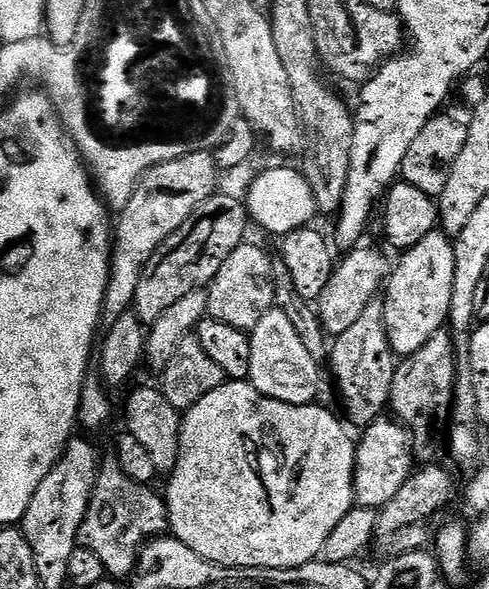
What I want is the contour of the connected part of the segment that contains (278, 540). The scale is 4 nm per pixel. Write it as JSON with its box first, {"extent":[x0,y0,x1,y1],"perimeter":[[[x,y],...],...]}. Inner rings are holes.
{"extent":[164,381,358,569],"perimeter":[[[224,381],[216,389],[204,393],[200,401],[185,408],[179,429],[178,460],[173,471],[169,472],[170,484],[167,485],[166,491],[164,490],[166,511],[170,515],[169,530],[173,538],[188,545],[188,549],[192,549],[209,563],[219,563],[222,567],[288,569],[315,562],[322,555],[322,547],[328,541],[332,529],[340,525],[340,517],[344,517],[344,513],[348,513],[351,507],[355,506],[354,459],[358,455],[355,436],[350,436],[351,428],[341,418],[338,420],[328,408],[318,406],[317,402],[292,405],[284,401],[276,401],[260,393],[249,381]]]}

